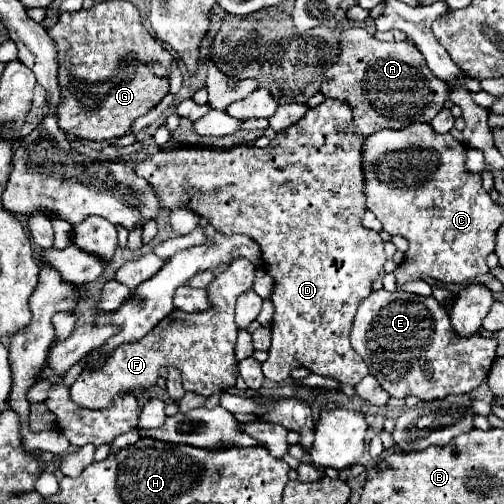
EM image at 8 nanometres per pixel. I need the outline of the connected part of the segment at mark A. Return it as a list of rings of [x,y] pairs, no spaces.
[[[352,27],[340,35],[340,55],[326,73],[320,91],[326,97],[346,101],[354,111],[356,133],[368,137],[382,129],[404,129],[416,121],[430,123],[444,107],[448,83],[436,79],[420,51],[406,41],[384,43],[362,27]]]

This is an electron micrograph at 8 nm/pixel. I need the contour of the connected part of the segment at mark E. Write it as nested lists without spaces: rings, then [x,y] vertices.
[[[380,291],[370,293],[356,311],[350,341],[354,351],[368,363],[370,373],[392,397],[414,395],[420,403],[444,399],[448,395],[464,395],[476,389],[486,377],[496,359],[496,339],[486,339],[482,335],[462,337],[454,331],[448,309],[442,307],[434,297],[422,295],[380,295]]]

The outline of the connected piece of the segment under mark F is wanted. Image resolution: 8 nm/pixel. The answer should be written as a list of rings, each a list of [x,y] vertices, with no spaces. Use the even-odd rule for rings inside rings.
[[[234,259],[228,269],[224,273],[220,273],[208,287],[208,303],[212,305],[206,311],[198,311],[198,313],[184,313],[184,311],[172,311],[170,319],[162,319],[162,327],[154,327],[148,335],[144,335],[140,341],[136,343],[128,343],[124,347],[120,347],[116,351],[116,355],[112,355],[112,359],[108,359],[108,367],[104,367],[102,371],[82,371],[80,377],[76,379],[76,383],[70,387],[70,397],[76,405],[80,407],[88,407],[88,409],[104,409],[108,407],[120,393],[140,393],[142,389],[148,389],[152,385],[156,385],[158,377],[160,377],[160,367],[174,367],[180,371],[182,377],[182,387],[184,391],[192,391],[198,395],[212,395],[212,393],[220,393],[226,387],[234,385],[234,365],[236,365],[236,357],[234,357],[234,343],[236,343],[236,333],[238,327],[234,323],[234,303],[236,299],[246,293],[248,289],[252,289],[254,285],[254,273],[256,267],[248,261],[248,259]]]

